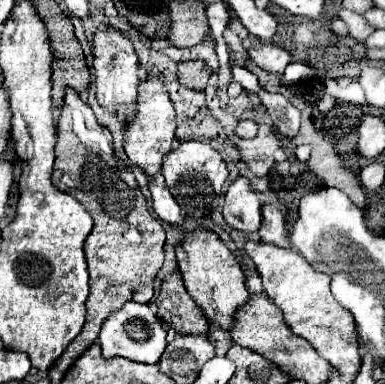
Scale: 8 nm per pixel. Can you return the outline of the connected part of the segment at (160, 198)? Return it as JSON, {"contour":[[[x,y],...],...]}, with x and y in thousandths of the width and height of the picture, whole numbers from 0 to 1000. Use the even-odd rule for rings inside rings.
{"contour":[[[390,464],[384,490],[395,500],[395,542],[410,557],[410,568],[421,568],[421,573],[431,573],[442,583],[473,583],[468,536],[457,531],[452,510],[426,484],[426,474],[405,474],[400,464]]]}

